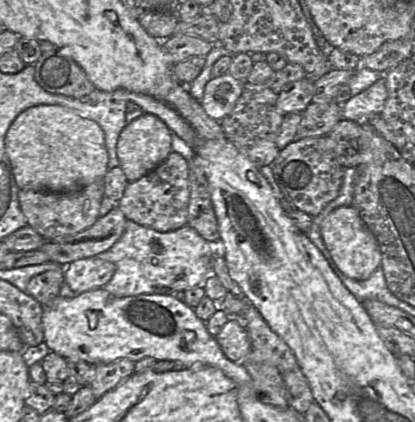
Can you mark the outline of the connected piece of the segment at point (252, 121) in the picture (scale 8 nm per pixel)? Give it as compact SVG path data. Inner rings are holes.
M244 82L242 94L234 108L220 121L225 138L258 168L271 165L280 152L276 138L284 116L277 109L277 99L278 95L266 84Z

